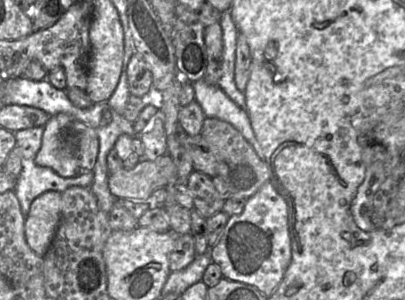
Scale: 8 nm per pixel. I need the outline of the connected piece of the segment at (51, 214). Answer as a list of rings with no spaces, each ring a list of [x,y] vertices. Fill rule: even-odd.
[[[49,190],[31,203],[25,217],[25,238],[29,247],[39,256],[44,257],[53,241],[60,222],[62,195],[56,190]]]

